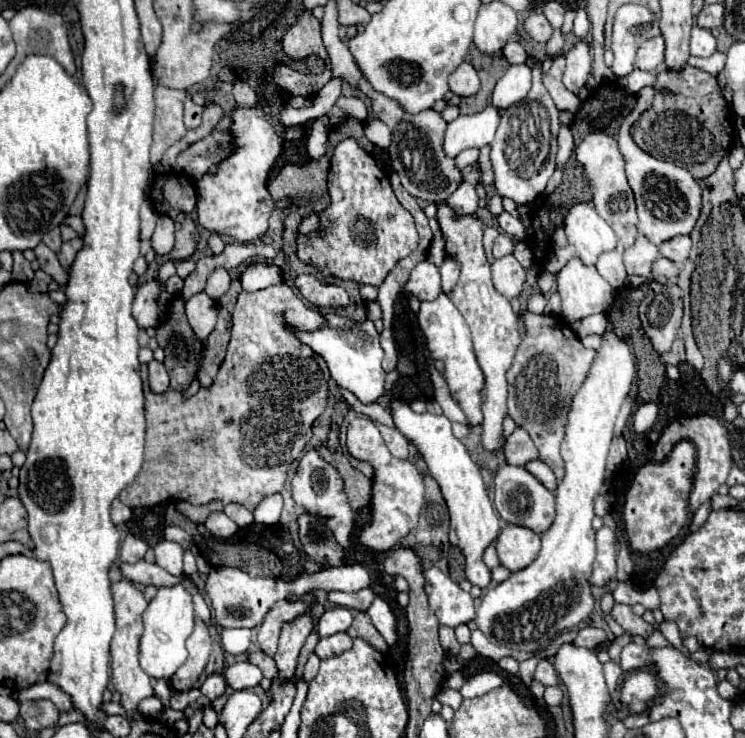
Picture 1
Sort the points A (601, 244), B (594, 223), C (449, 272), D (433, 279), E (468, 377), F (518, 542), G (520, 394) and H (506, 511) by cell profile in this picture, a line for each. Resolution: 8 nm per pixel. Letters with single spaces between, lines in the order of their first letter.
A B
C
D
E
F
G
H

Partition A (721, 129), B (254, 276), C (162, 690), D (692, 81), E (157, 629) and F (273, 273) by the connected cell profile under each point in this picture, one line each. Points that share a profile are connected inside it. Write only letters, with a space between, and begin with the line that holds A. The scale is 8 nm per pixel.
A D
B F
C
E

